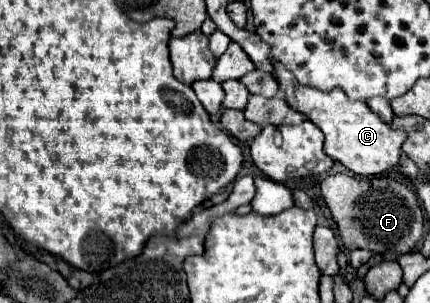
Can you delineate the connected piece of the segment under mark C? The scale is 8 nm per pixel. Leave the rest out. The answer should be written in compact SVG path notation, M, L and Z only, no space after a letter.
M276 62L276 80L280 84L280 90L286 94L286 102L308 116L326 136L324 152L332 158L344 164L348 170L352 170L356 176L380 176L386 170L394 168L400 160L400 146L406 140L406 134L402 130L394 130L390 124L386 124L378 114L370 110L370 106L364 100L350 100L342 88L334 88L332 92L320 92L310 86L302 86L290 70L284 70L282 64Z

